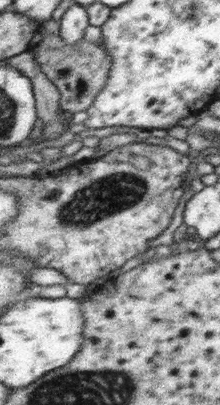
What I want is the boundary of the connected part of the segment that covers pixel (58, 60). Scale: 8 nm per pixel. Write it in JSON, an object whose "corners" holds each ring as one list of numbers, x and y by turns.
{"corners":[[52,19,40,25,29,49,35,53,45,73,59,86,62,93,61,109,65,114,90,109,98,94,106,89,106,84,109,83,114,60,102,42,94,44,94,41,83,41,77,47,68,44,66,38,62,37,62,20]]}

